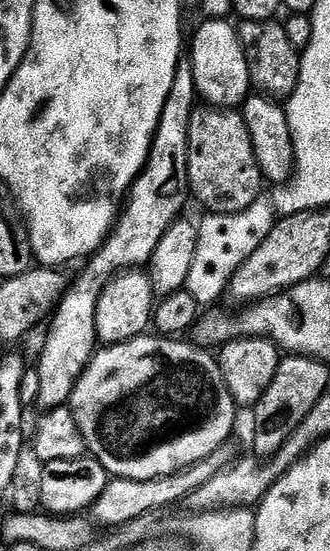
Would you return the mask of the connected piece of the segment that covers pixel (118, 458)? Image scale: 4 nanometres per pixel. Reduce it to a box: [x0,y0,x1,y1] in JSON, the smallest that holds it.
[68,336,236,481]

